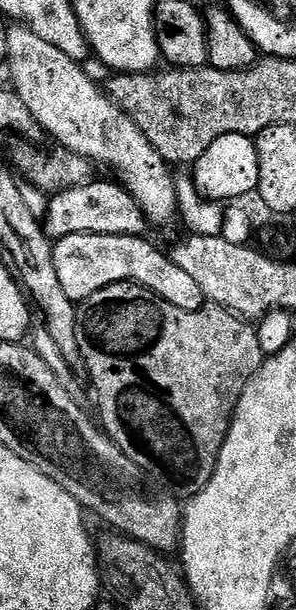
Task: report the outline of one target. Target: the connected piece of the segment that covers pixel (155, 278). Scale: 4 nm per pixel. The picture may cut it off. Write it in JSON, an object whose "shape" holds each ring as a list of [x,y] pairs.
{"shape":[[[65,235],[65,239],[53,244],[53,263],[57,266],[57,276],[61,288],[69,299],[76,303],[87,301],[94,293],[122,281],[133,281],[153,291],[162,301],[181,307],[181,311],[197,311],[204,308],[205,298],[201,287],[182,267],[177,267],[166,252],[162,253],[146,236],[130,237],[129,235]]]}

